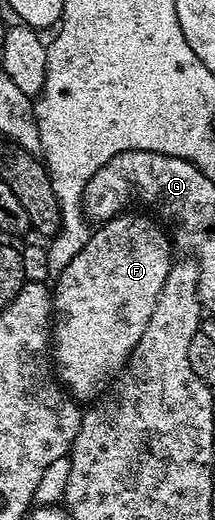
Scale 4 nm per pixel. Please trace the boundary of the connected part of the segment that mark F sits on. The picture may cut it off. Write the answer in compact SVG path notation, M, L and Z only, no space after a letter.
M123 212L101 223L91 233L84 249L72 259L72 264L56 275L55 282L58 283L53 283L52 366L58 381L79 404L97 402L116 381L136 344L140 344L140 336L144 336L144 328L148 328L148 320L152 320L152 308L156 308L160 288L164 288L164 280L168 280L172 238L146 214L149 213Z

